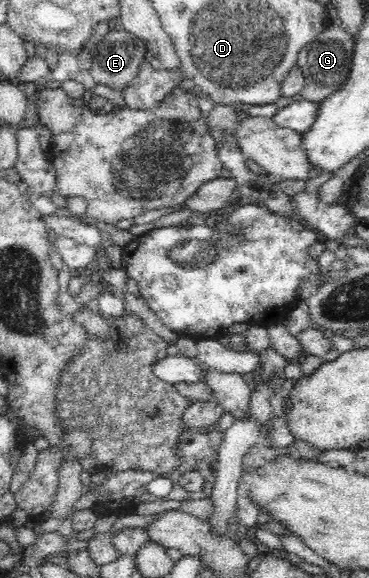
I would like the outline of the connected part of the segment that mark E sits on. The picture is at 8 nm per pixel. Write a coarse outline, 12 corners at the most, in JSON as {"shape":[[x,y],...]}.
{"shape":[[122,26],[92,56],[96,84],[122,91],[138,74],[146,46]]}

